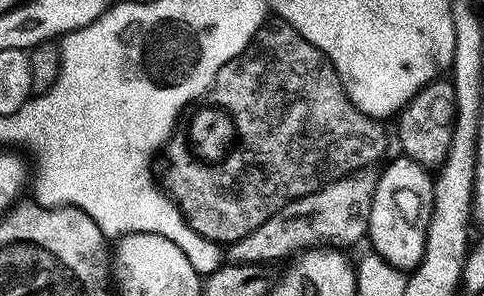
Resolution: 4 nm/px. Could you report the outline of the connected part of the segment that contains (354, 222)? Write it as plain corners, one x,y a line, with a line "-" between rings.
375,167
361,168
351,176
343,176
341,180
325,184
316,192
291,200
282,206
282,210
266,218
258,230
250,230
250,234
227,245
227,259
237,264
268,266
271,260
287,261
309,248
344,246
340,244
352,244
360,239
363,241
368,231
368,215
377,179

